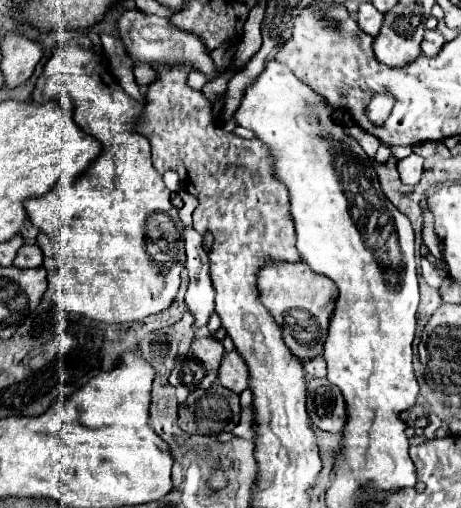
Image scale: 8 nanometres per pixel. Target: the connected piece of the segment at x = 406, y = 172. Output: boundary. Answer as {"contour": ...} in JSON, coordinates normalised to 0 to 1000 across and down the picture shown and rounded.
{"contour":[[[889,303],[885,311],[863,319],[863,339],[876,362],[907,362],[911,346],[915,346],[915,319],[920,311],[907,303]]]}

